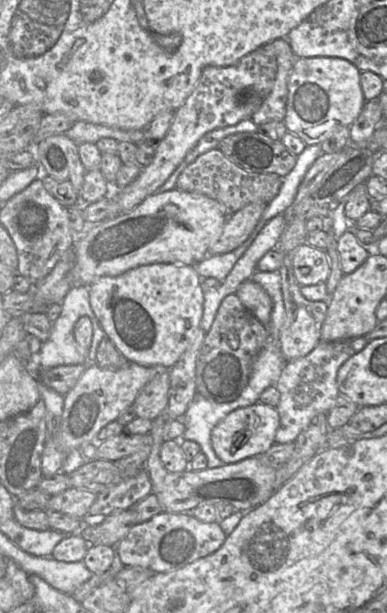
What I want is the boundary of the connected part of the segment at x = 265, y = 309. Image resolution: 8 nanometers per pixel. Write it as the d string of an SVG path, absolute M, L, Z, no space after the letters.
M249 279L238 287L235 294L247 310L267 329L271 317L272 300L262 286Z

